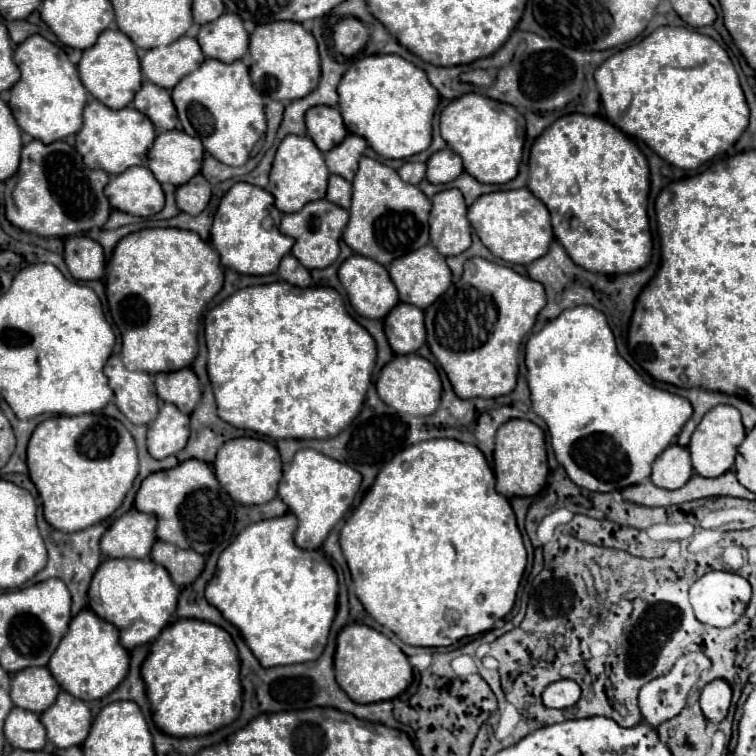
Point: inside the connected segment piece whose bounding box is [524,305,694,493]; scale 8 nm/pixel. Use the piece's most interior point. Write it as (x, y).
(607, 425)

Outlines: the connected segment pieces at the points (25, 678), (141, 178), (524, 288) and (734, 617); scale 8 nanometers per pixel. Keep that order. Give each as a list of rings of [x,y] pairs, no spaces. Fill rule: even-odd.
[[[28,667],[28,671],[18,671],[14,675],[10,695],[12,695],[12,701],[14,701],[16,707],[22,707],[22,709],[28,709],[28,711],[34,711],[34,713],[44,713],[56,701],[58,691],[60,691],[60,687],[52,679],[52,675],[46,667]]]
[[[142,165],[130,167],[122,175],[112,177],[106,195],[114,209],[138,217],[156,215],[164,207],[162,185],[156,181],[152,171]]]
[[[480,257],[464,263],[462,279],[426,309],[428,347],[444,367],[458,397],[500,397],[514,391],[520,343],[544,305],[544,287],[510,267]]]
[[[710,571],[690,587],[690,603],[700,623],[710,627],[730,627],[744,615],[750,593],[750,583],[744,577],[730,571]]]

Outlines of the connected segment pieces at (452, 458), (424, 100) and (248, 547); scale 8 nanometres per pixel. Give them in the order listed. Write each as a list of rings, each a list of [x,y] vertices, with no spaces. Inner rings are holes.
[[[430,439],[424,443],[409,445],[387,461],[384,464],[384,471],[380,471],[376,483],[370,487],[358,509],[346,519],[340,531],[340,545],[350,567],[352,581],[356,585],[356,595],[364,605],[364,609],[368,611],[368,615],[376,619],[380,625],[394,631],[402,641],[418,647],[446,647],[448,639],[442,635],[442,631],[452,625],[466,627],[468,635],[480,635],[488,631],[496,621],[504,619],[512,611],[516,601],[516,591],[526,569],[526,549],[522,543],[522,533],[516,525],[516,517],[508,503],[508,497],[500,495],[494,489],[494,472],[486,463],[484,453],[478,447],[460,443],[456,439]]]
[[[398,55],[358,59],[338,83],[340,113],[350,133],[360,135],[384,159],[406,159],[432,143],[432,119],[440,95],[426,73]]]
[[[292,513],[282,517],[252,523],[222,551],[216,567],[216,575],[206,587],[206,599],[216,607],[222,617],[240,629],[254,657],[262,667],[308,663],[324,653],[328,643],[330,625],[336,617],[338,599],[338,575],[324,555],[318,551],[304,551],[294,543],[294,531],[298,519]]]

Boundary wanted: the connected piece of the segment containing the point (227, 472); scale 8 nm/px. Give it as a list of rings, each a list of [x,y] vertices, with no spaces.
[[[240,437],[220,447],[214,461],[214,473],[220,485],[228,491],[228,495],[234,501],[242,505],[262,505],[276,497],[278,481],[282,477],[282,459],[278,449],[268,441],[254,439],[254,437]]]

